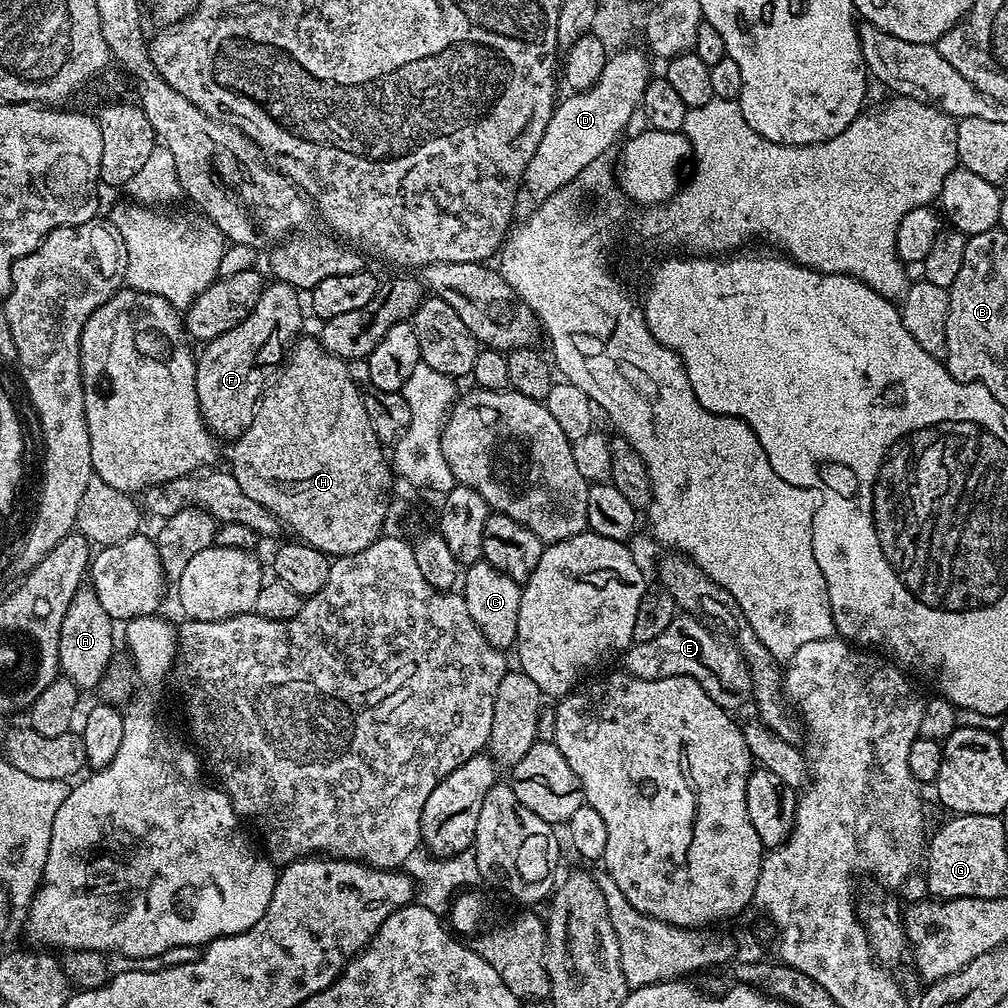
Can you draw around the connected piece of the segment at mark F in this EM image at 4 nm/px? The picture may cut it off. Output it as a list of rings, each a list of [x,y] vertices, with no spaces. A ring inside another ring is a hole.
[[[272,282],[261,291],[249,316],[203,345],[204,353],[199,353],[196,362],[196,393],[200,413],[213,437],[235,441],[254,422],[256,405],[266,387],[264,351],[268,348],[269,362],[279,365],[301,335],[304,312],[300,309],[300,296],[290,284]]]

